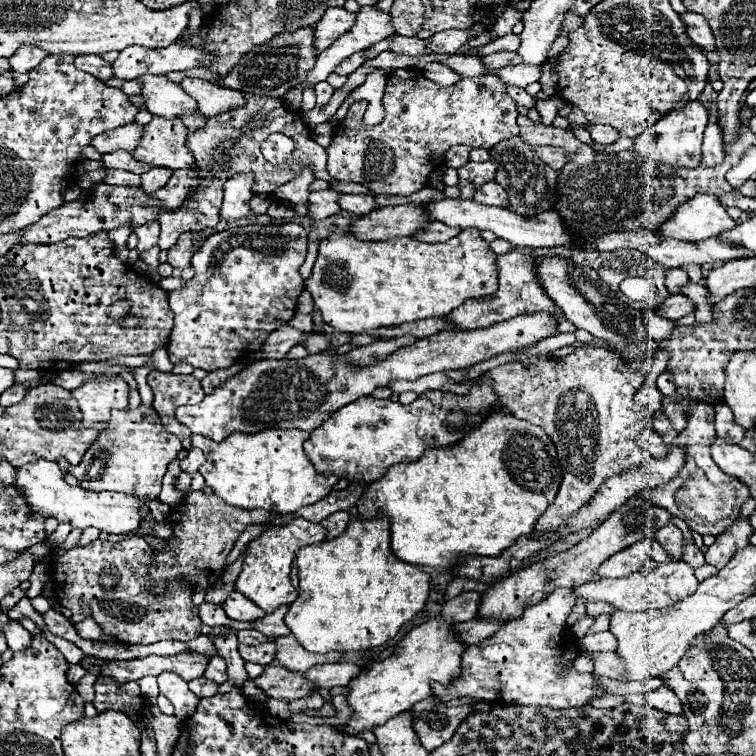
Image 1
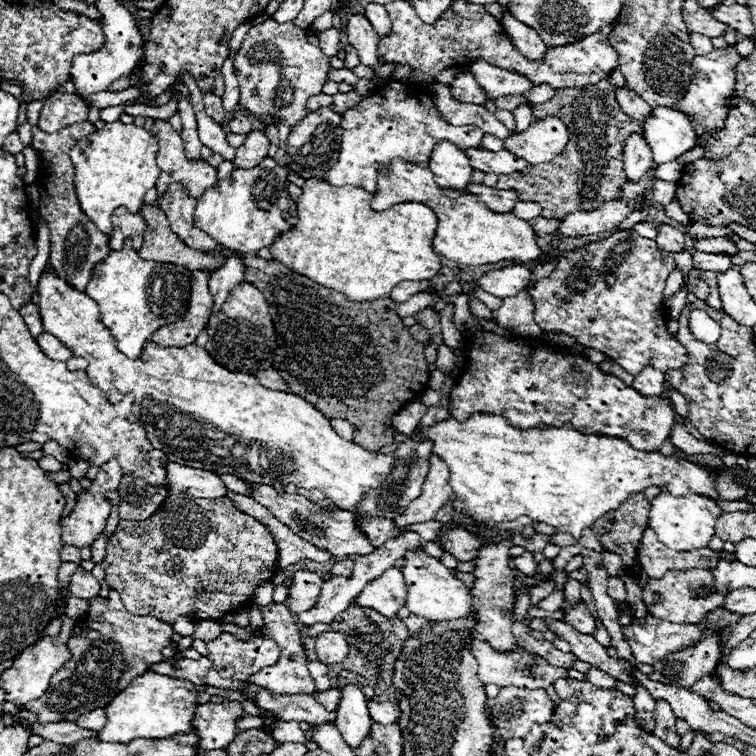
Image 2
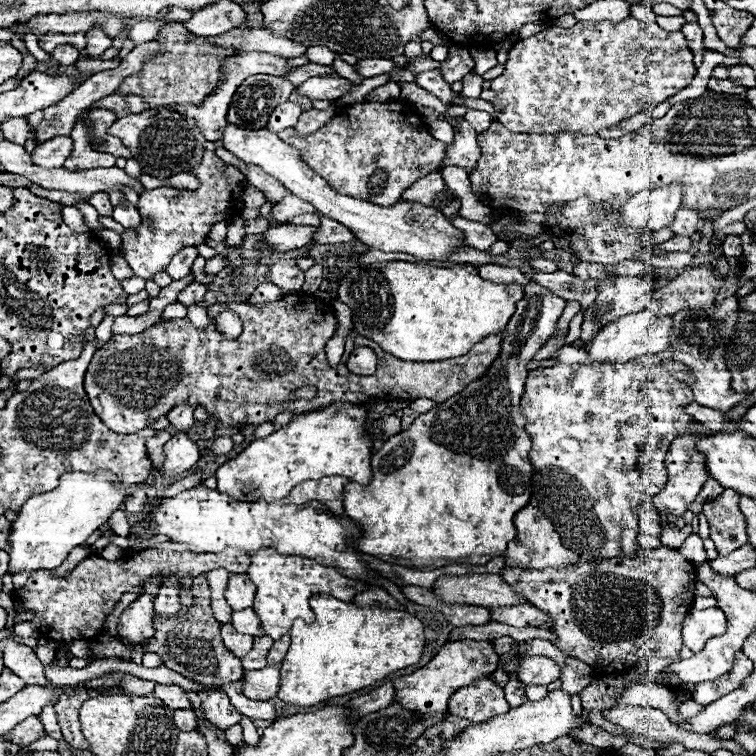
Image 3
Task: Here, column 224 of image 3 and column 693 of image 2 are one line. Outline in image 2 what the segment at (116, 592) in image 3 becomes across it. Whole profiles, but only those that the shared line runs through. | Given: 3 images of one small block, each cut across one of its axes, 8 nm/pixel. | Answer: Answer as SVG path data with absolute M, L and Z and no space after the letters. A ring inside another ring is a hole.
M648 528L642 534L638 546L638 562L648 576L664 576L668 570L690 570L690 568L710 568L710 558L690 552L674 552L658 542L658 536Z

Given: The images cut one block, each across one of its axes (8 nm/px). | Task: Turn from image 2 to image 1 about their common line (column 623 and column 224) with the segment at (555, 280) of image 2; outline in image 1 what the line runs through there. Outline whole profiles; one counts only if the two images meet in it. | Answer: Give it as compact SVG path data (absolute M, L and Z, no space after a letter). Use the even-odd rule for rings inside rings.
M288 222L282 226L258 226L258 224L250 224L250 226L236 226L236 228L228 228L224 232L212 234L206 238L204 246L192 256L192 268L194 268L194 278L186 282L186 286L182 290L174 290L170 292L170 308L174 310L174 328L170 334L170 342L168 342L168 352L172 360L186 360L188 364L192 364L194 368L204 368L208 372L220 370L220 368L228 368L232 366L238 358L248 356L250 352L256 352L258 348L262 348L262 344L266 342L266 336L271 332L286 326L294 314L296 314L296 298L302 294L304 290L304 280L300 278L300 266L304 264L306 258L306 236L308 230L296 222Z

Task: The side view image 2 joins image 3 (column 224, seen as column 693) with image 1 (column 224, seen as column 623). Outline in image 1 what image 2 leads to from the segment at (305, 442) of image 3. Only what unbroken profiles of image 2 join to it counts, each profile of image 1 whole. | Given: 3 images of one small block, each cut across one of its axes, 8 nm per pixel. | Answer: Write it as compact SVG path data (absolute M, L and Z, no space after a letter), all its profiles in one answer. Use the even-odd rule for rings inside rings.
M298 429L263 430L254 436L234 432L234 436L228 436L222 444L214 444L204 436L192 434L192 446L204 450L206 464L200 474L220 500L244 510L264 508L274 514L288 514L326 498L338 482L338 476L330 473L316 474L310 460L306 460L302 444L308 438L310 432Z

